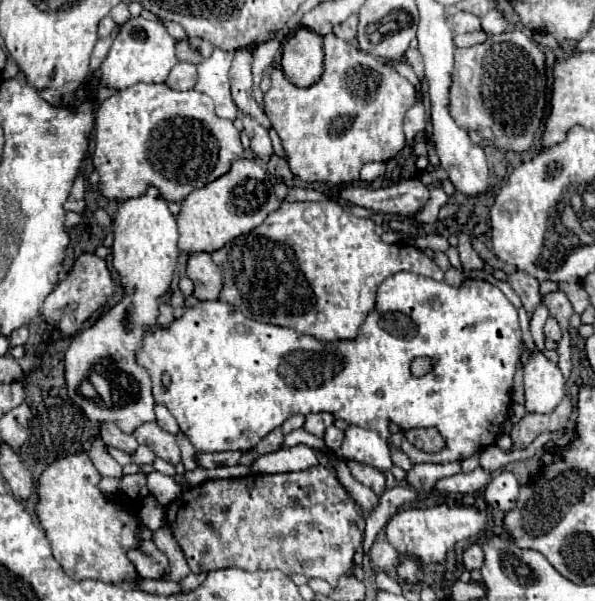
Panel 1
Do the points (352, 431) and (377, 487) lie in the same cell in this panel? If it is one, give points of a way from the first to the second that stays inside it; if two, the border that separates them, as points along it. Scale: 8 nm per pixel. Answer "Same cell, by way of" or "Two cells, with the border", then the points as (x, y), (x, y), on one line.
Two cells, with the border (347, 460), (365, 463), (386, 474)

